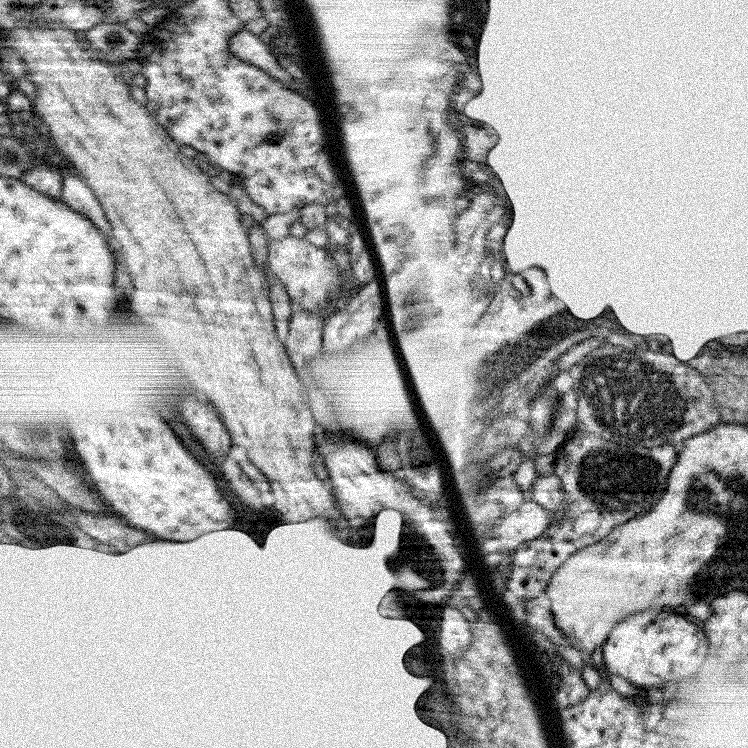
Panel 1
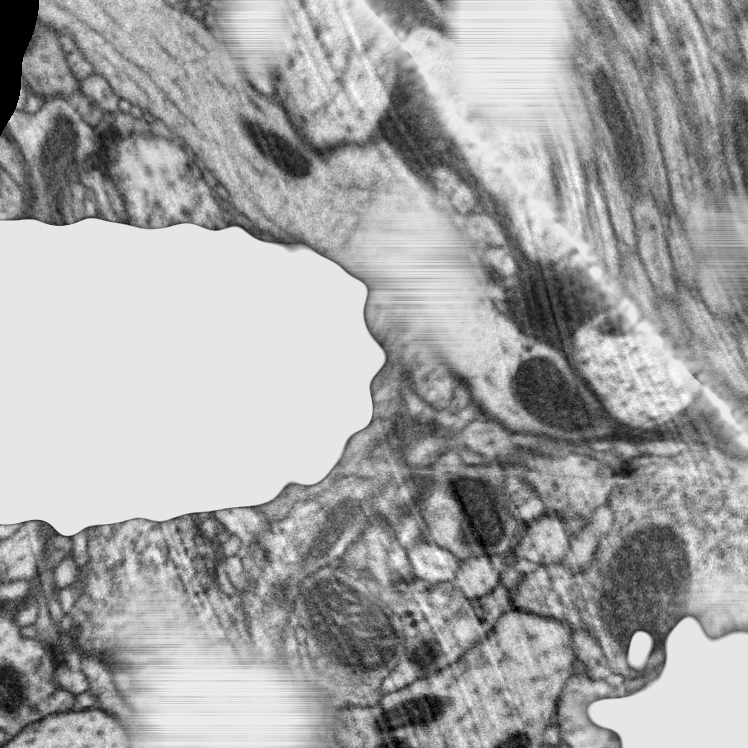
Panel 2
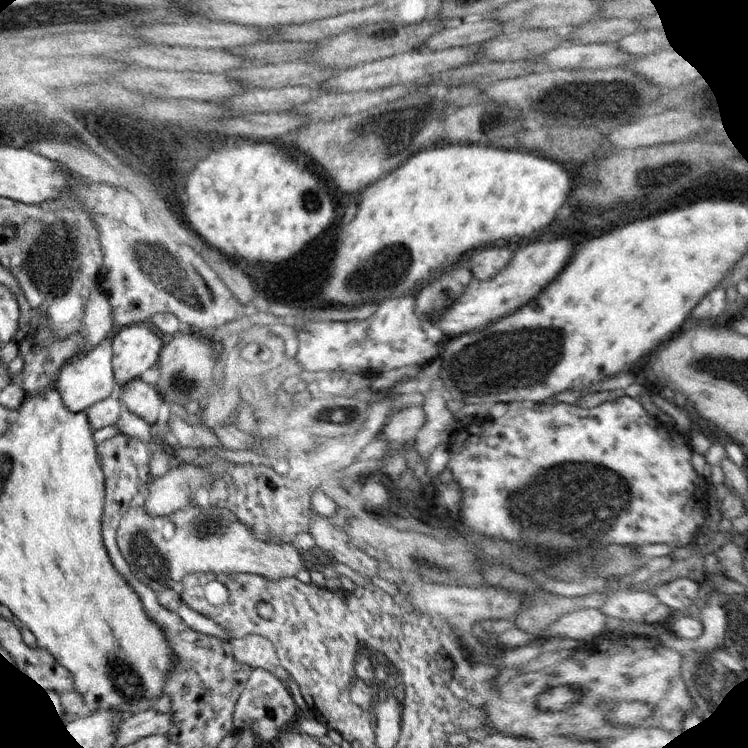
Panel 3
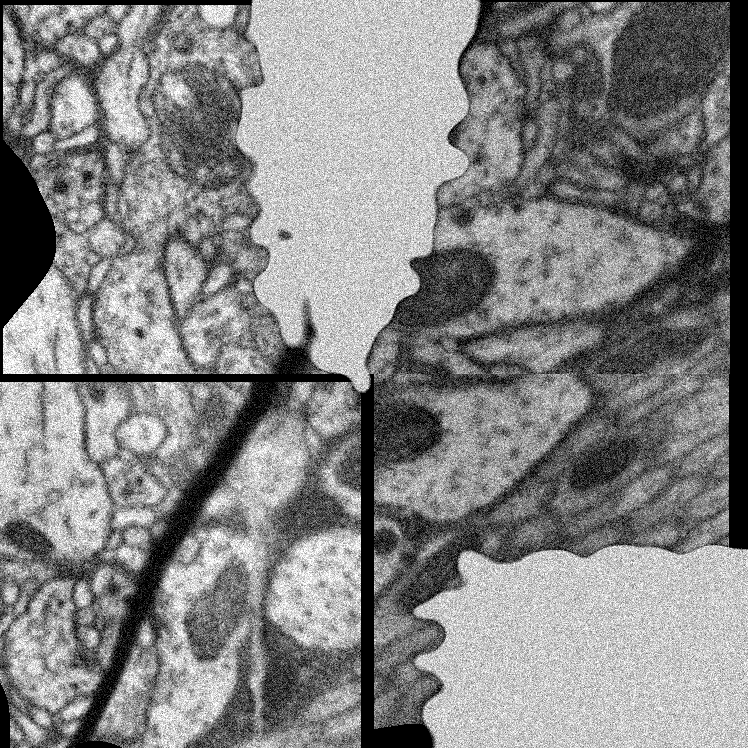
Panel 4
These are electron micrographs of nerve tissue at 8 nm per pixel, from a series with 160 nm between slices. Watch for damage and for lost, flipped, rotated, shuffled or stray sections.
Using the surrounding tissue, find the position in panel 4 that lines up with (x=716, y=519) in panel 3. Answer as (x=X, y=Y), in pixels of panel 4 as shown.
(x=508, y=39)

